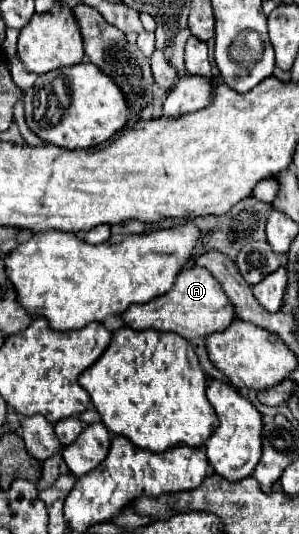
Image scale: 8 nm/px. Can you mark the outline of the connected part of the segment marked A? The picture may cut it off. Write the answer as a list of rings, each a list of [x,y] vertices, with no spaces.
[[[184,267],[174,281],[174,289],[158,299],[152,299],[144,305],[128,307],[126,313],[120,315],[130,329],[158,329],[158,331],[174,331],[184,339],[208,337],[210,333],[224,331],[232,319],[236,317],[234,307],[226,299],[220,283],[214,279],[210,271],[204,267]]]

